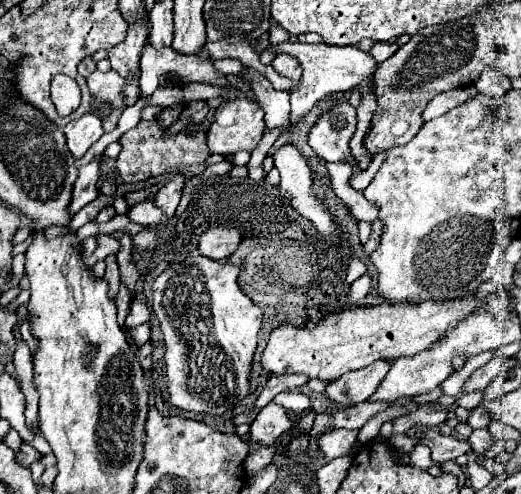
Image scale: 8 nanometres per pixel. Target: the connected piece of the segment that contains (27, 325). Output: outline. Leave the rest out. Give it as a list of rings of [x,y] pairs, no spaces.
[[[25,320],[25,322],[21,324],[21,340],[29,346],[31,354],[37,352],[37,338],[35,338],[33,332],[31,332],[31,320]]]

